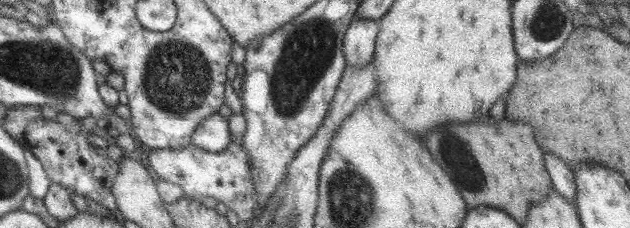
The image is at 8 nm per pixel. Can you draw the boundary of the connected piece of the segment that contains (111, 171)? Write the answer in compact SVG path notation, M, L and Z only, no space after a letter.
M42 116L28 123L23 138L27 149L41 162L42 169L51 184L59 185L70 194L88 198L111 212L116 211L111 185L118 171L118 163L106 155L98 155L88 138L66 130L62 124L58 124L58 120Z

